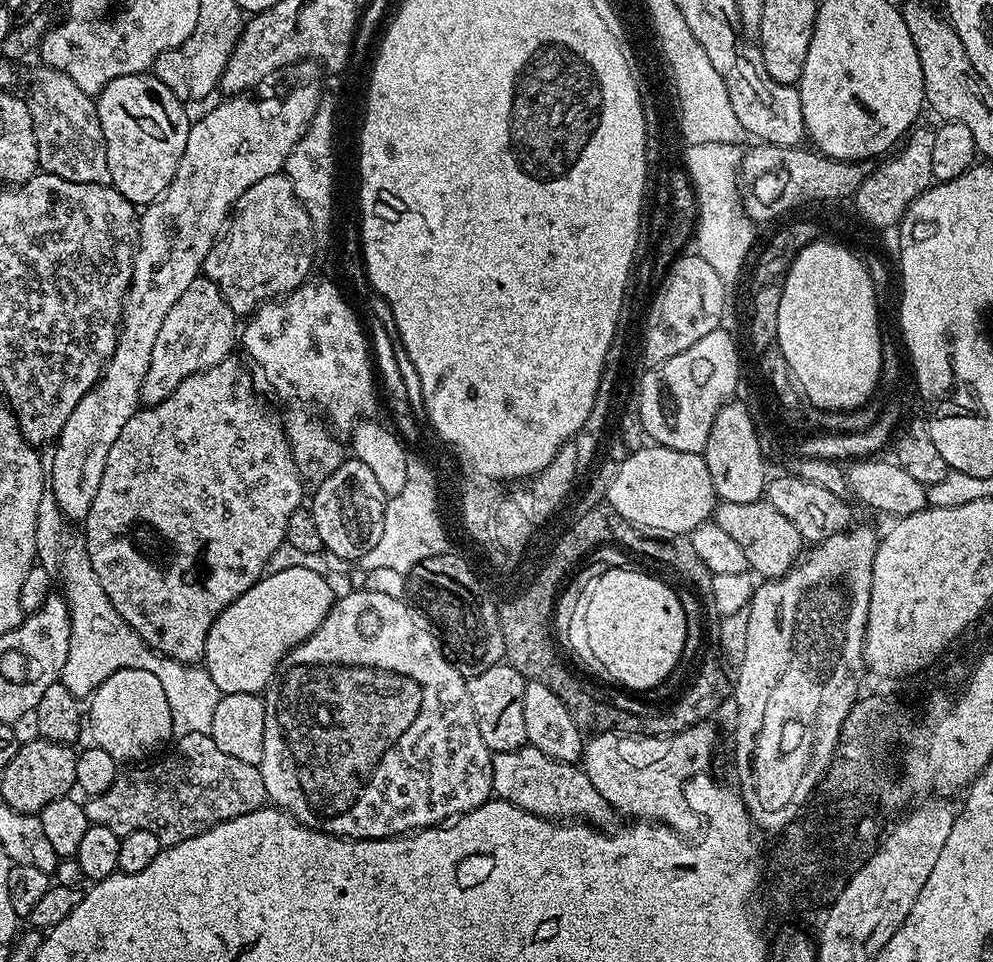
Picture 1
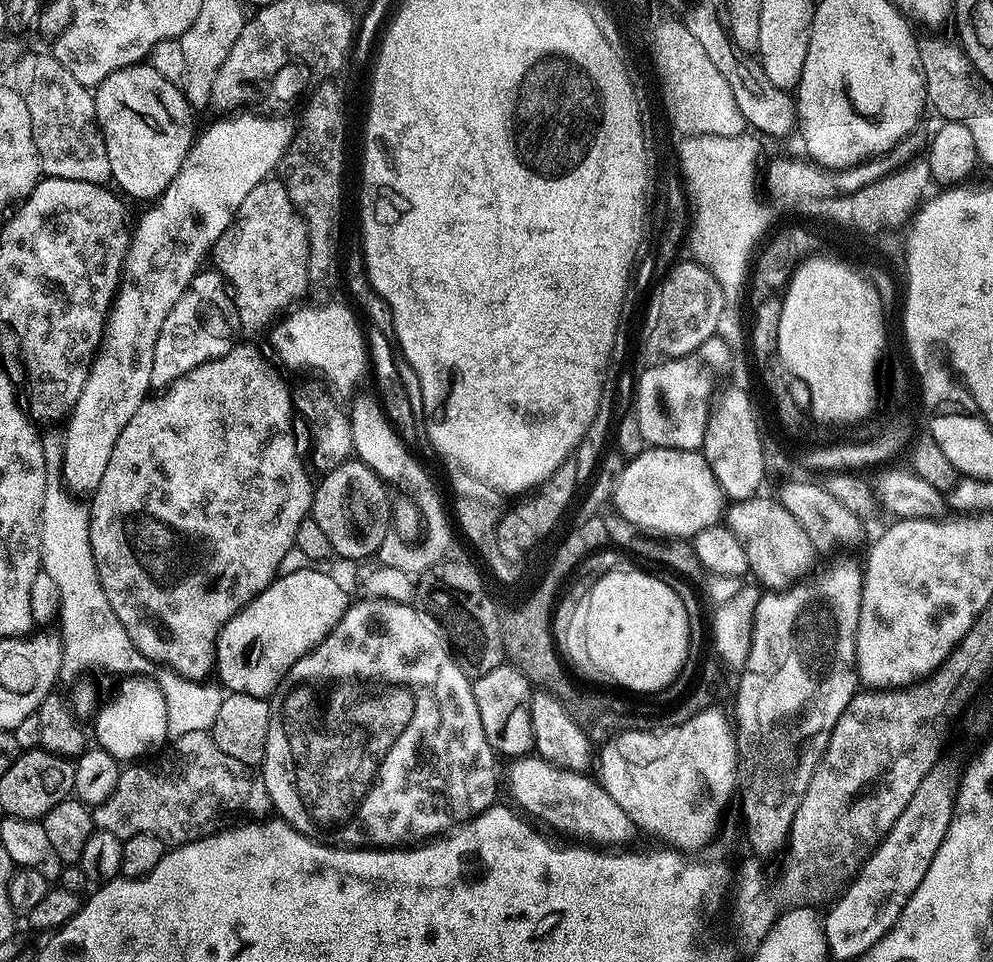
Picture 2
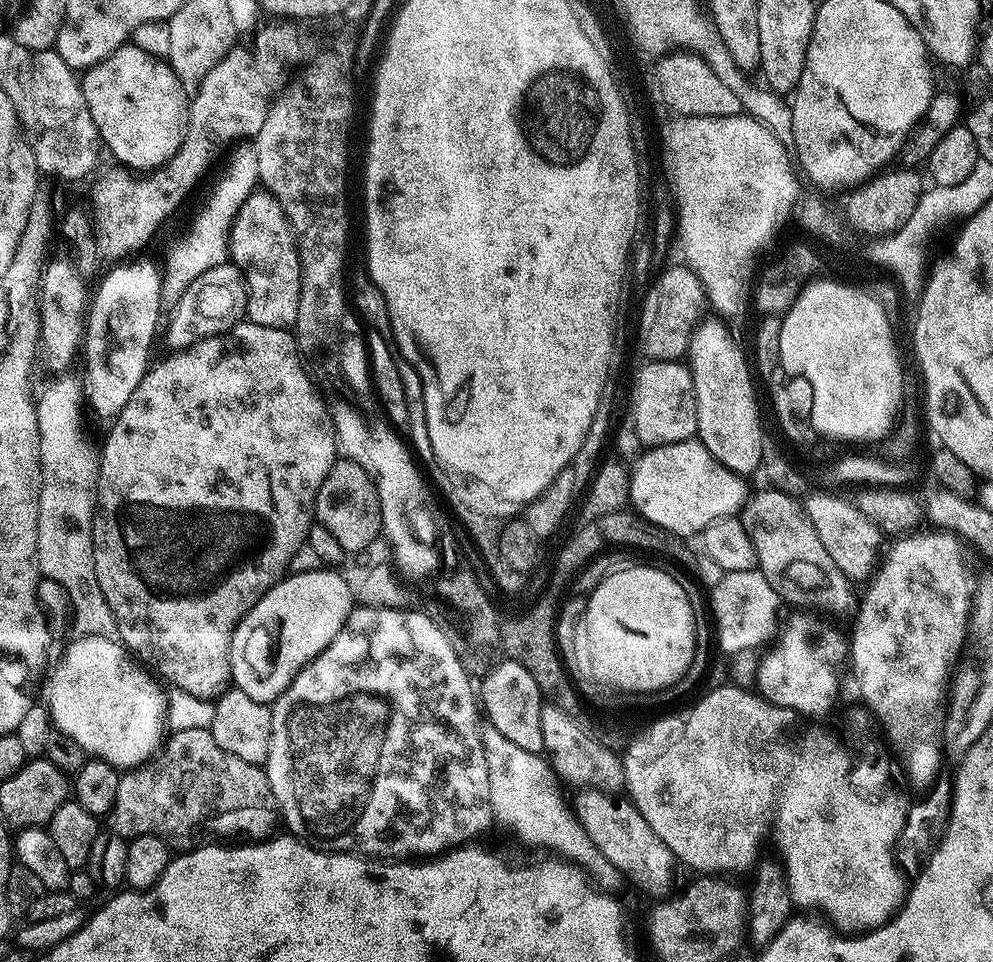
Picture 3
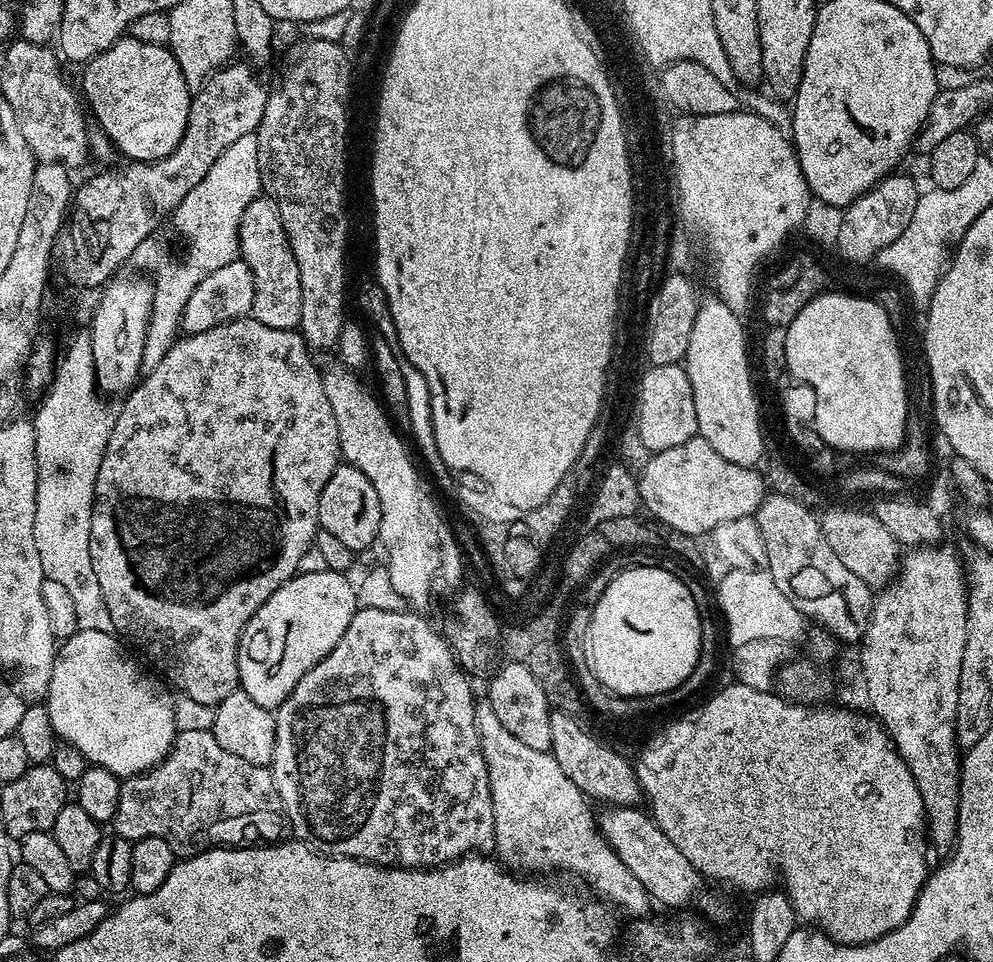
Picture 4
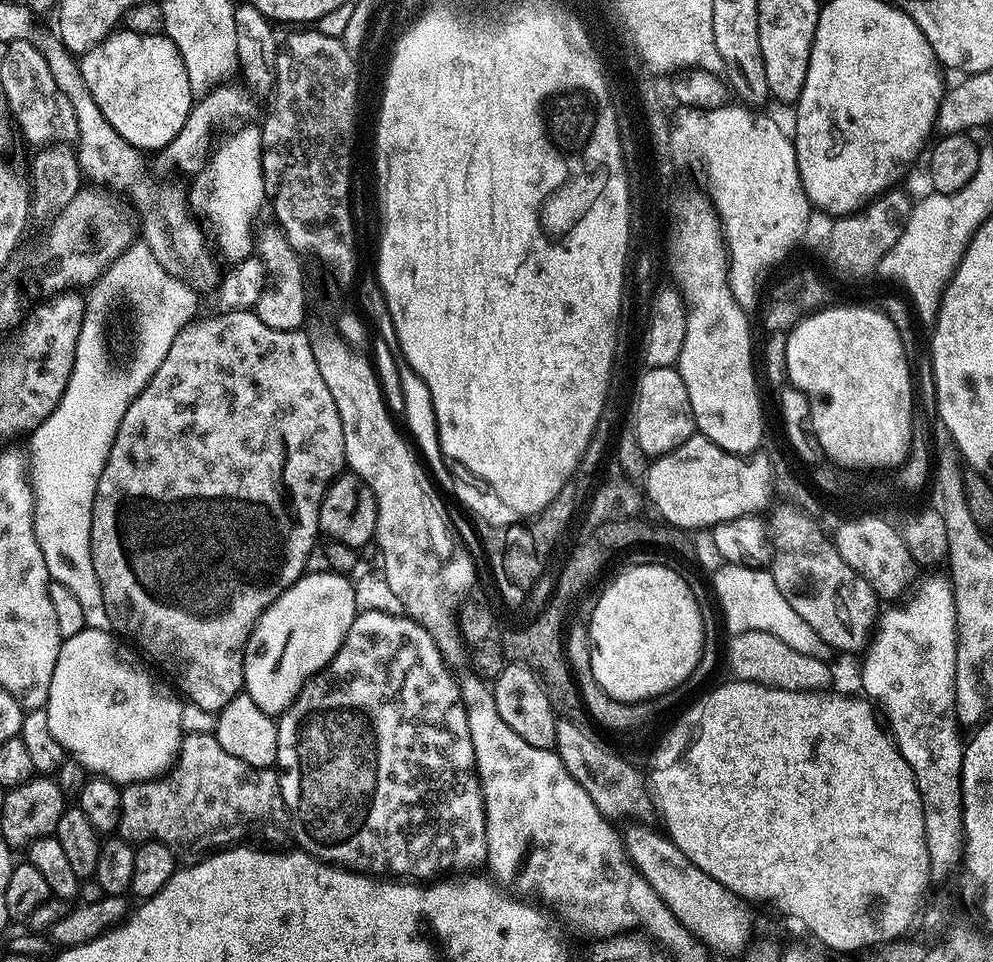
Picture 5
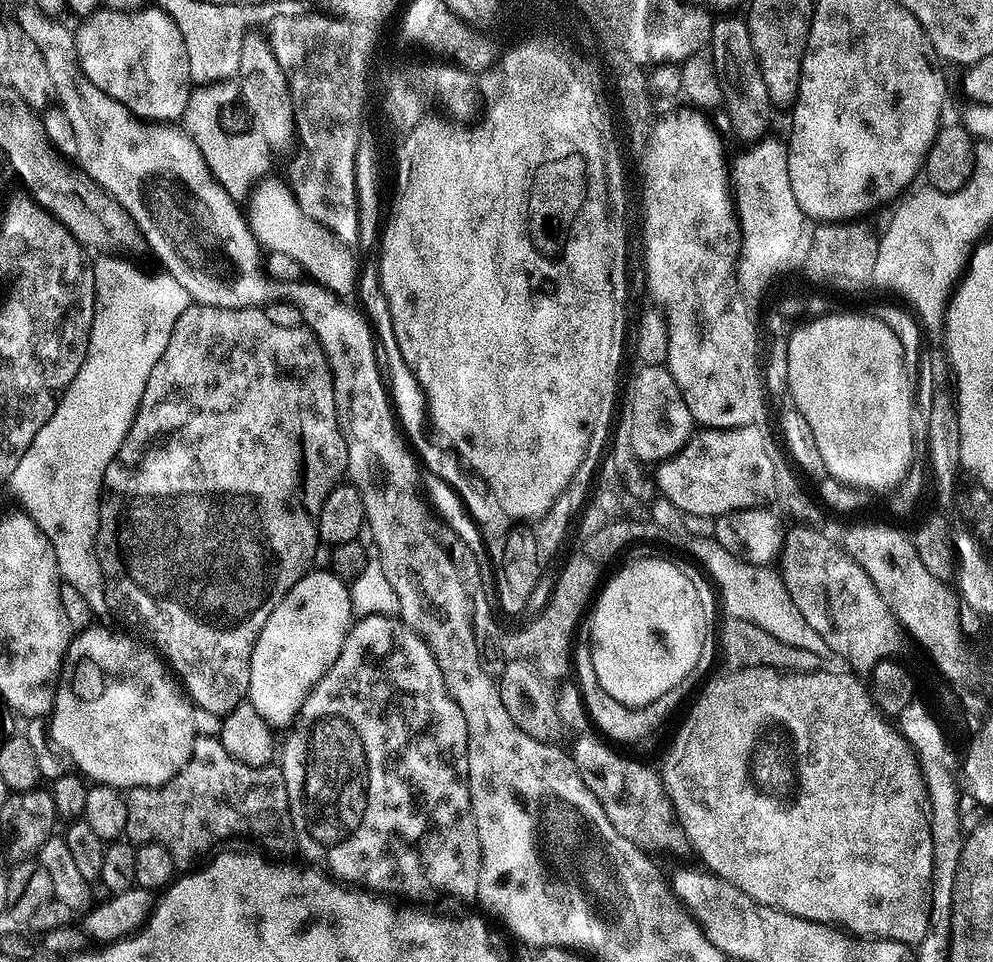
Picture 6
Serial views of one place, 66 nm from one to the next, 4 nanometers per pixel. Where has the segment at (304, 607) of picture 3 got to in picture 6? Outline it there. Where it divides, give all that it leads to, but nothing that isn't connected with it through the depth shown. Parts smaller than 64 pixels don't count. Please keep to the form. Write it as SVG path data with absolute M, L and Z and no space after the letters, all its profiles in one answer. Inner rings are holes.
M312 570L305 574L284 595L282 602L274 606L270 618L266 618L266 626L262 626L258 634L250 658L250 686L246 697L247 703L252 704L254 710L262 714L264 721L276 730L287 729L295 720L296 715L300 713L302 702L308 697L308 691L320 681L322 674L326 674L326 670L330 670L330 666L338 658L342 650L342 642L346 642L348 629L354 623L348 584L337 578L331 570L316 571Z

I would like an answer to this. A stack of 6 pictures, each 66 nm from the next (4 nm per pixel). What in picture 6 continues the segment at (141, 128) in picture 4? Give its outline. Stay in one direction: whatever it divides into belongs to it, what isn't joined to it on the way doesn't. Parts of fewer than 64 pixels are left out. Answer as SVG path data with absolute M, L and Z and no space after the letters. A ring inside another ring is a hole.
M155 6L130 12L98 10L85 19L83 24L74 34L76 53L80 59L80 69L95 88L105 92L110 99L127 108L133 117L141 121L176 122L181 119L194 91L190 78L190 58L186 58L186 42L182 42L178 26L174 26L164 11Z

